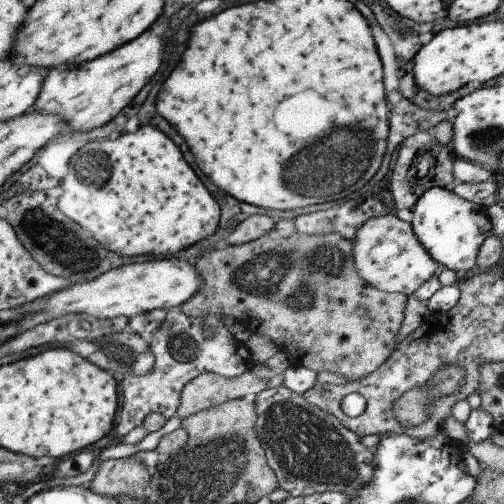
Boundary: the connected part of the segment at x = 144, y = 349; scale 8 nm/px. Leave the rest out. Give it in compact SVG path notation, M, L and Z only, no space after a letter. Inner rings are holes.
M122 331L121 333L114 333L103 336L98 336L90 339L98 350L90 354L88 358L96 363L104 370L113 370L118 376L133 374L136 376L145 375L155 368L155 354L149 346L149 342L144 340L144 337L132 331Z

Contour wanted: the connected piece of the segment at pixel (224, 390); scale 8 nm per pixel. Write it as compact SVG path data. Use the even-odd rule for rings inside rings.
M252 371L229 379L216 373L199 374L184 385L176 416L185 419L229 400L241 399L246 394L257 395L266 389L267 382L254 377Z

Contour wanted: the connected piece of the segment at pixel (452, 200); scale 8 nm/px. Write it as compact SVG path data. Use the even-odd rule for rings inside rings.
M432 187L415 202L412 212L414 233L437 263L444 264L460 276L473 271L484 242L493 234L486 207L463 199L446 187Z

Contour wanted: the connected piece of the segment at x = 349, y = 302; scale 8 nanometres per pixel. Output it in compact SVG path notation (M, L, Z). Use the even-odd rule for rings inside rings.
M272 230L241 245L210 250L193 262L203 283L195 295L183 302L180 310L189 317L219 315L242 322L250 332L268 336L280 351L287 352L291 366L306 367L315 373L334 372L348 382L362 381L386 363L396 350L395 339L405 317L408 296L379 291L365 283L355 269L354 242L341 234L296 233L284 238Z

